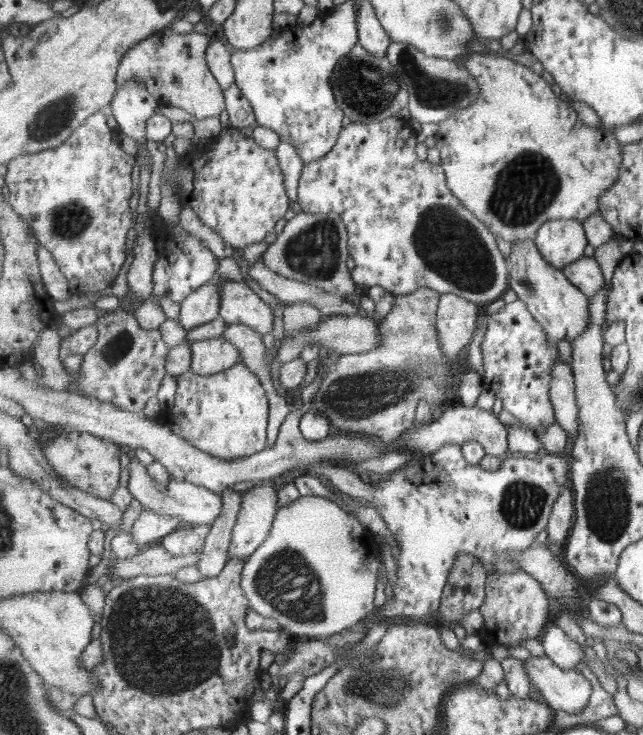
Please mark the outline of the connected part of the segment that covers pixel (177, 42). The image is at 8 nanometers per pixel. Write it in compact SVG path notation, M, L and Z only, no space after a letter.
M167 28L128 51L118 70L118 83L125 86L132 78L138 78L161 105L182 108L199 120L219 116L226 110L226 95L225 89L211 72L206 57L212 42L205 32L199 30L181 34Z

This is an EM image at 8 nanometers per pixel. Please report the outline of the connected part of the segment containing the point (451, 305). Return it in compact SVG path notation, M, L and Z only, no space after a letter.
M457 294L440 296L437 324L443 354L449 360L455 360L459 352L471 344L482 310L479 304Z

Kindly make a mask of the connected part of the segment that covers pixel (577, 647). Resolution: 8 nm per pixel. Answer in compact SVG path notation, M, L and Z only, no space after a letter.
M559 625L546 626L542 643L546 654L563 670L569 671L575 669L579 662L587 662L582 644L573 640Z

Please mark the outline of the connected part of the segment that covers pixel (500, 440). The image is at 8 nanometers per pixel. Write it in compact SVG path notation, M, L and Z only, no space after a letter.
M457 401L445 407L438 418L426 424L417 424L405 431L395 442L398 450L413 450L423 452L424 456L431 455L446 444L460 444L462 447L466 442L474 440L484 446L487 454L496 457L503 457L510 451L509 448L509 427L499 420L495 412L482 410L476 405L465 406Z

